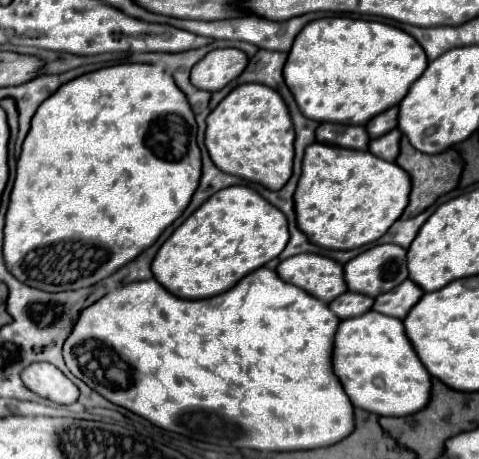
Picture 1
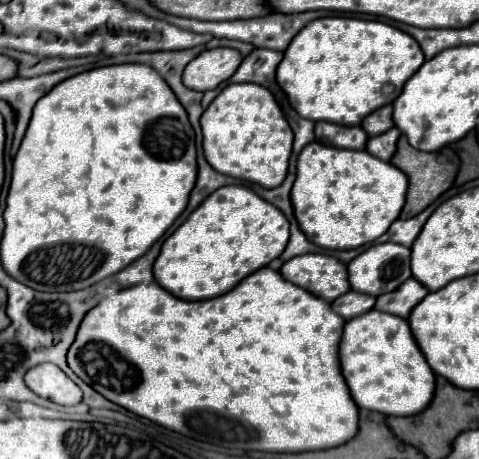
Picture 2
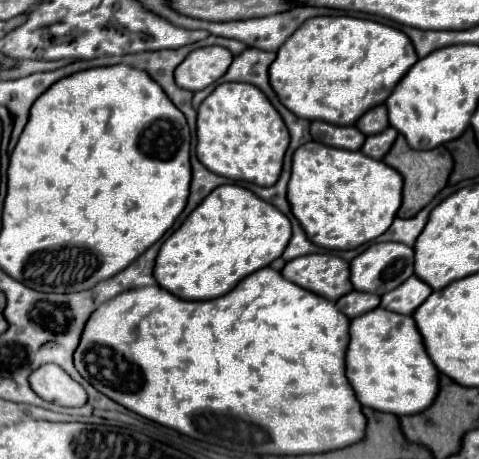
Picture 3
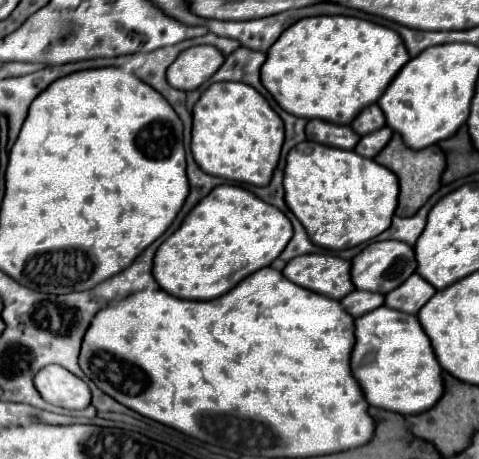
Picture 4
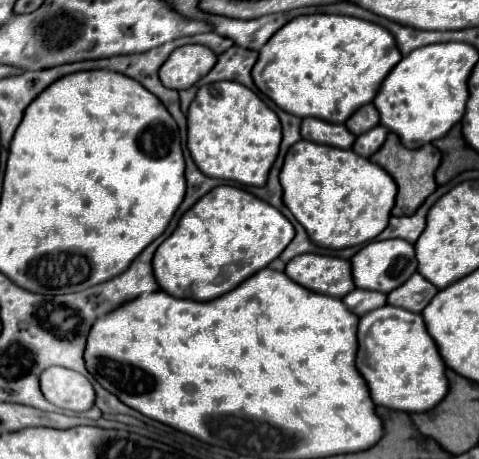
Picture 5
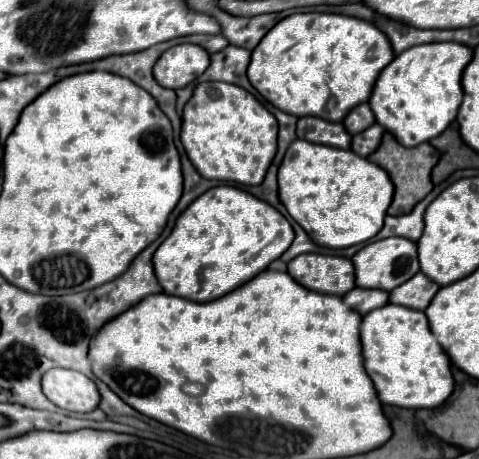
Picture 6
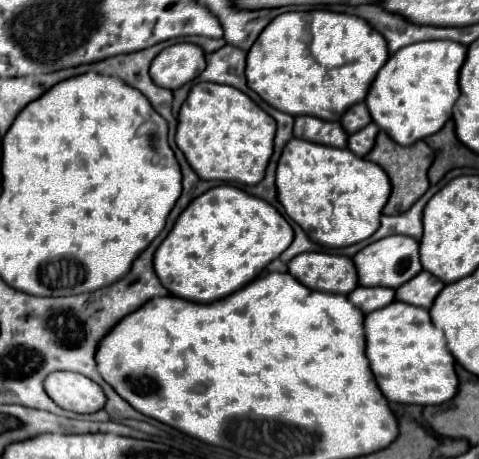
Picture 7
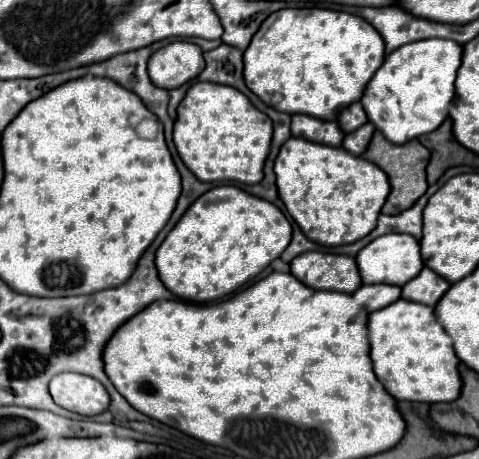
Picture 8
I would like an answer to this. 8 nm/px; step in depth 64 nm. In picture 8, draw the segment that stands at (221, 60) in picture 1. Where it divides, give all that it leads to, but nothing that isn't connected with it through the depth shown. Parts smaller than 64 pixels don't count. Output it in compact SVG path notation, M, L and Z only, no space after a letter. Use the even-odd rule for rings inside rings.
M172 42L148 62L150 80L166 90L180 88L204 70L202 48L192 42Z

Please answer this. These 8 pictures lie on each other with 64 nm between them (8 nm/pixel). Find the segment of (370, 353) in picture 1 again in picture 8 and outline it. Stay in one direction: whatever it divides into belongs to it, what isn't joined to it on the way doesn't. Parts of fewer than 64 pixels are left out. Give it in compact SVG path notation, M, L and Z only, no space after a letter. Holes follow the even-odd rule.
M396 300L390 306L370 312L368 316L368 340L370 340L370 358L374 364L374 374L386 388L386 392L394 400L408 400L408 402L452 402L460 396L460 374L458 374L458 358L452 350L450 336L444 328L436 322L434 310L428 306L420 306L408 300Z

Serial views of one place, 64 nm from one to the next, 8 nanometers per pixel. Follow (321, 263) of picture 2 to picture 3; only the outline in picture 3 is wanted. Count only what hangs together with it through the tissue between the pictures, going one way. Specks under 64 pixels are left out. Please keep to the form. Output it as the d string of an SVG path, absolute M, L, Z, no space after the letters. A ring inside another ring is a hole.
M308 254L290 260L282 268L282 276L332 302L352 290L350 264L332 254Z

